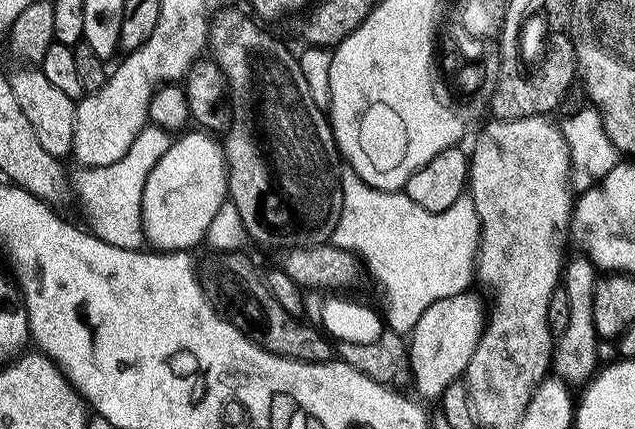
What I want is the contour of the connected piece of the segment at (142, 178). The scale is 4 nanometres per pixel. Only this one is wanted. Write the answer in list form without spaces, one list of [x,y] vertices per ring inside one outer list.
[[[153,124],[145,125],[139,136],[130,144],[126,156],[122,156],[122,160],[105,166],[80,168],[77,169],[76,175],[74,173],[71,175],[71,189],[73,191],[76,189],[76,194],[80,197],[80,202],[84,205],[89,220],[92,221],[91,233],[95,234],[96,237],[117,244],[140,244],[145,241],[144,221],[142,220],[142,192],[148,179],[148,172],[157,169],[158,163],[156,161],[168,150],[168,138],[170,138],[169,131],[160,129]]]

